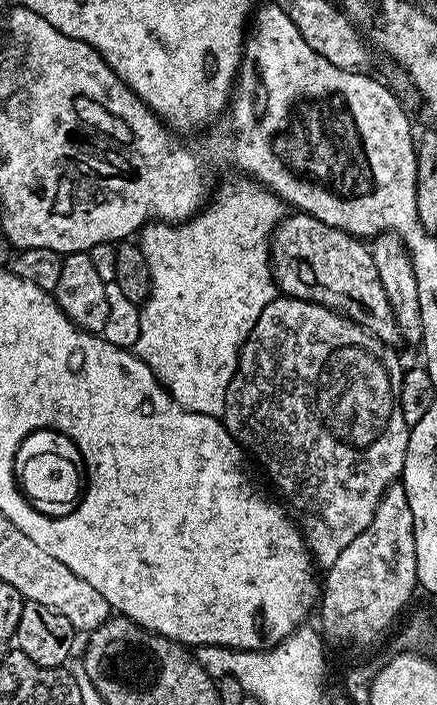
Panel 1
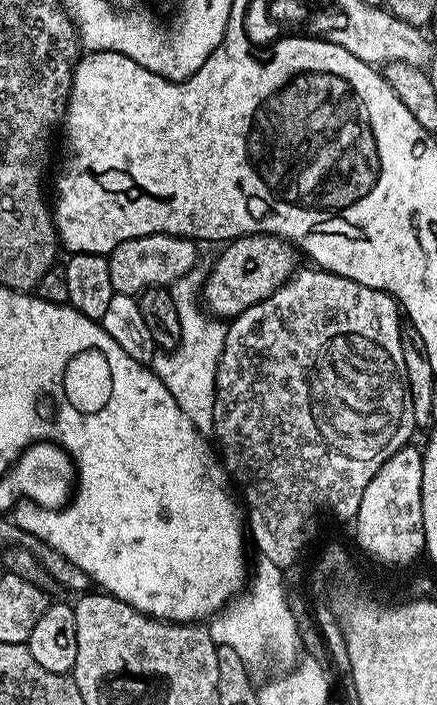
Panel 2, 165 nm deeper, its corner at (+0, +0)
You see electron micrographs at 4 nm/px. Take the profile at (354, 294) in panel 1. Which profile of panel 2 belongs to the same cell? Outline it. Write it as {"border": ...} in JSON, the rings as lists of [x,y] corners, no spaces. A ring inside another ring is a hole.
{"border":[[[239,236],[236,240],[227,241],[221,248],[224,249],[221,250],[220,257],[213,262],[208,276],[206,272],[206,279],[202,284],[203,303],[213,313],[221,312],[216,313],[221,317],[241,316],[243,312],[250,310],[250,306],[274,294],[274,290],[281,288],[298,268],[297,249],[277,236]]]}

